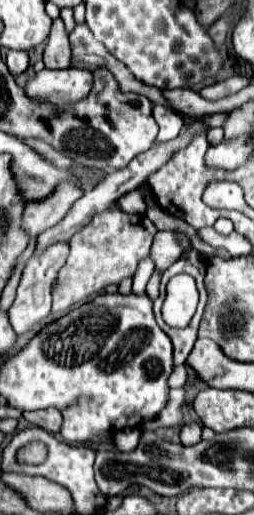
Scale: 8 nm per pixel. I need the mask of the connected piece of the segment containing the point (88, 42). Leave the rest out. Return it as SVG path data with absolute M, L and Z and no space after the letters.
M76 23L74 31L70 33L70 45L72 45L72 65L84 69L88 69L88 65L98 63L104 57L104 53L108 53L104 45L92 37L86 23Z

